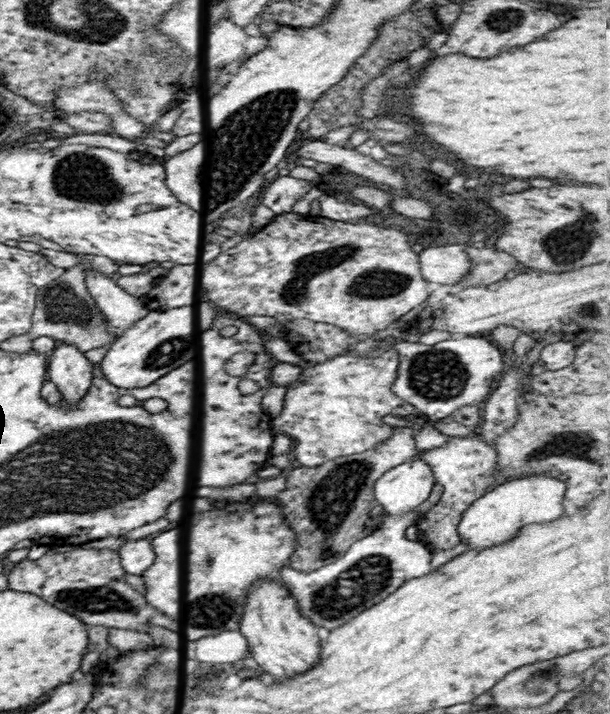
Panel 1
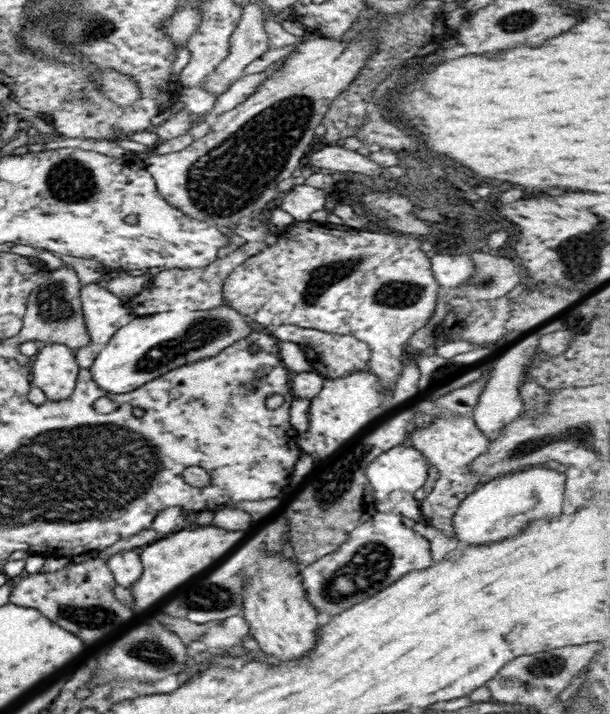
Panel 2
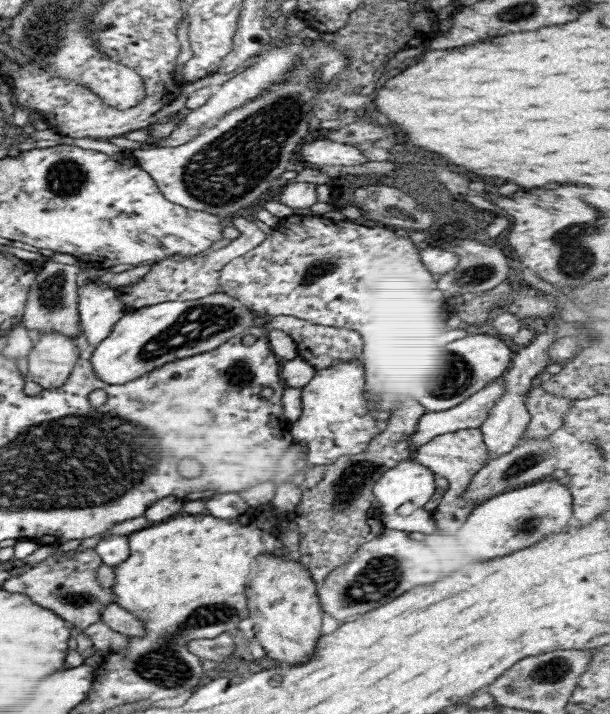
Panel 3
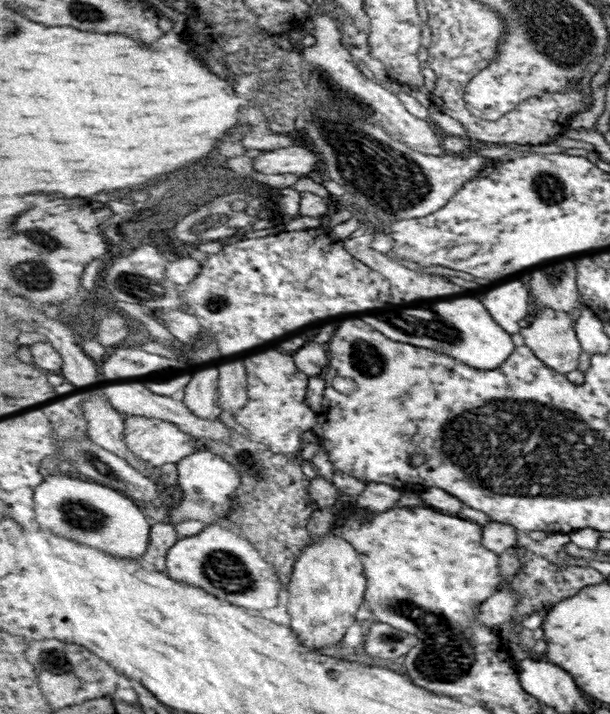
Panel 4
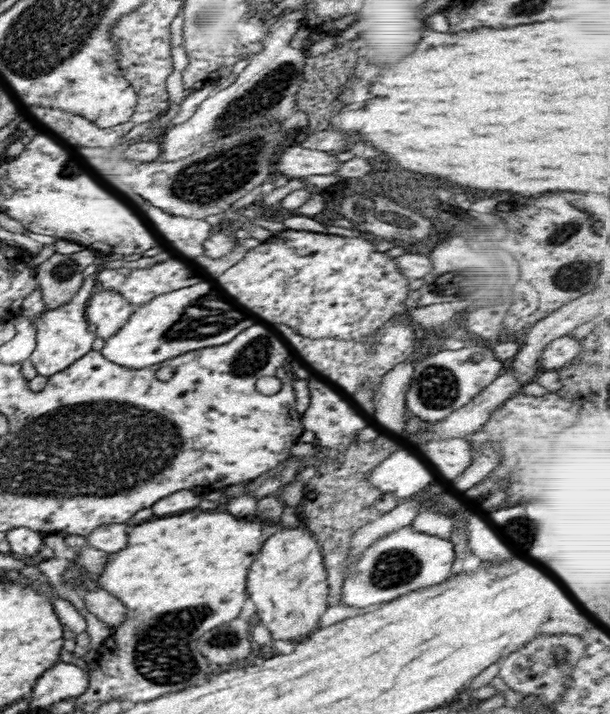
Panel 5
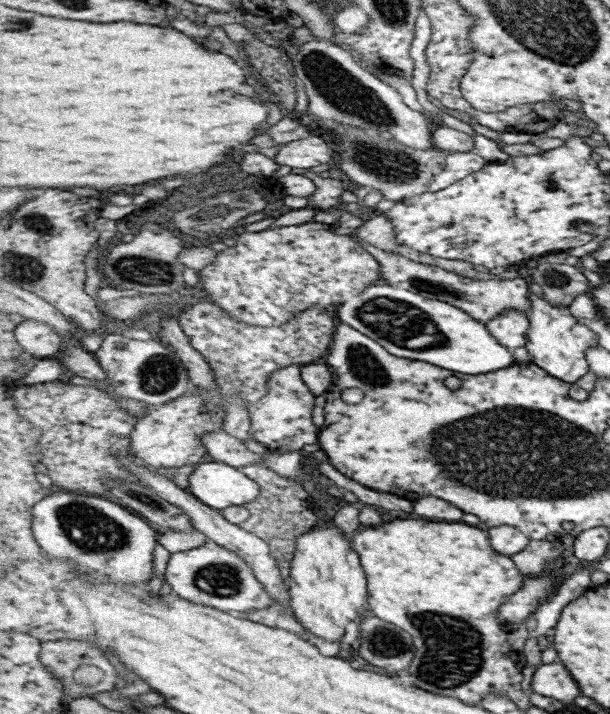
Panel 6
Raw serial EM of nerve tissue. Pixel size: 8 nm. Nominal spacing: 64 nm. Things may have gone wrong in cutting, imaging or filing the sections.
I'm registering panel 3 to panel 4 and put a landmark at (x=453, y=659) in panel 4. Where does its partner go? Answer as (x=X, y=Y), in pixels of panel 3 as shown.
(x=154, y=666)

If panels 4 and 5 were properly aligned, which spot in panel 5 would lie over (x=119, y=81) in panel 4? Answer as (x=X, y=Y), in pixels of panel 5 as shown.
(x=488, y=79)

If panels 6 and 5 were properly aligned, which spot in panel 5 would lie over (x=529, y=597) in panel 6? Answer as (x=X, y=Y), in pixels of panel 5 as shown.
(x=84, y=593)

